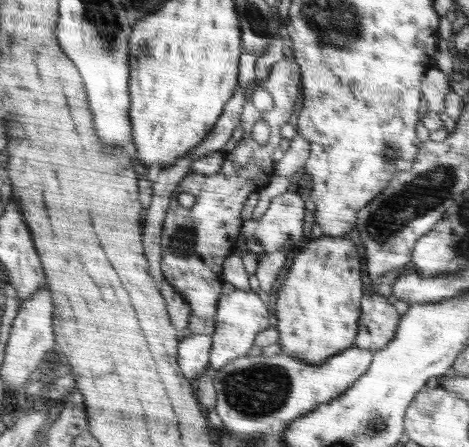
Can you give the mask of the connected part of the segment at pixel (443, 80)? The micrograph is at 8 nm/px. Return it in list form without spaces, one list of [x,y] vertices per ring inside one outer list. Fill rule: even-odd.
[[[433,66],[421,79],[420,92],[423,109],[437,113],[443,112],[445,110],[444,96],[450,92],[450,77],[438,67]]]

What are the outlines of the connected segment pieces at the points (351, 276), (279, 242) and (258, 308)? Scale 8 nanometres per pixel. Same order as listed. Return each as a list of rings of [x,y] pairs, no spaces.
[[[324,235],[310,242],[306,240],[306,246],[294,257],[292,264],[278,291],[275,303],[278,316],[278,344],[282,351],[292,353],[296,359],[302,359],[304,363],[320,363],[352,347],[356,340],[361,298],[366,291],[362,282],[362,264],[359,263],[357,247],[352,238]]]
[[[294,173],[290,177],[290,189],[282,194],[272,198],[266,213],[262,217],[253,218],[242,223],[242,238],[253,236],[258,240],[264,249],[264,254],[276,252],[288,253],[292,250],[294,244],[298,244],[304,236],[302,224],[305,215],[305,202],[302,200],[300,193],[304,189],[303,177],[301,173]]]
[[[235,289],[227,295],[222,294],[217,304],[214,334],[211,335],[209,366],[220,370],[235,358],[247,355],[250,348],[254,346],[256,336],[270,327],[269,316],[267,300],[262,294],[244,289]]]

